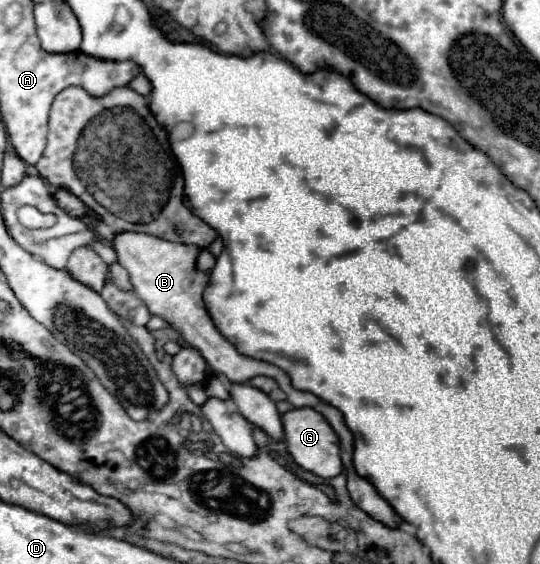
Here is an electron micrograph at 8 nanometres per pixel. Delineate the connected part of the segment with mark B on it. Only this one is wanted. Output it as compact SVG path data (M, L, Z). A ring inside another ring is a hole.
M123 232L113 240L113 248L117 252L119 264L129 272L135 294L147 304L151 314L165 318L175 330L179 330L183 334L183 338L187 340L187 344L197 348L203 354L203 358L207 360L207 364L211 366L213 372L223 372L231 382L247 382L247 380L251 380L253 376L259 376L259 374L269 376L269 378L277 380L281 390L287 394L287 400L295 408L319 410L319 414L323 414L327 418L327 422L331 424L335 434L339 434L341 460L343 460L343 466L345 466L345 472L347 472L347 490L349 490L353 502L361 510L371 514L373 518L381 520L383 524L387 524L387 526L397 524L399 518L393 512L393 508L379 496L375 486L369 480L361 478L353 468L353 434L345 426L343 414L337 408L333 408L331 404L319 400L315 394L295 390L291 386L289 374L285 374L279 366L263 362L263 360L247 358L245 354L239 354L239 350L235 350L235 346L231 346L231 342L227 342L227 338L223 338L223 334L219 334L219 328L211 322L211 316L207 314L207 308L205 308L205 302L203 302L203 292L209 286L209 276L203 270L197 268L197 258L199 258L199 252L201 252L197 246L169 242L169 240L149 236L149 234Z

